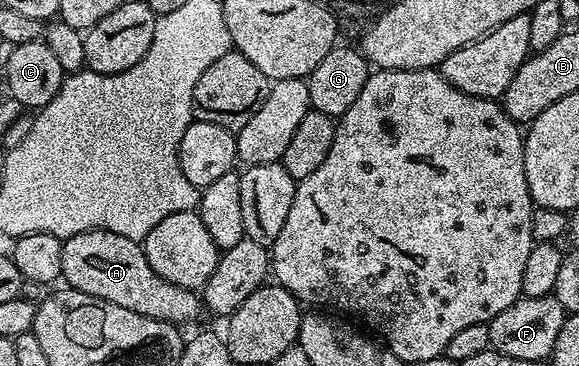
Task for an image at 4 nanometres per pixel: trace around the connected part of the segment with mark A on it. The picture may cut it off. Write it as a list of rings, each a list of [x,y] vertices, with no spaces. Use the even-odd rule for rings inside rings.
[[[92,228],[89,232],[67,237],[62,243],[60,275],[67,287],[106,302],[114,302],[114,306],[126,306],[126,310],[134,310],[134,314],[142,314],[146,318],[185,326],[202,313],[201,297],[193,289],[179,288],[154,274],[150,262],[146,262],[140,240],[131,240],[110,230]]]

